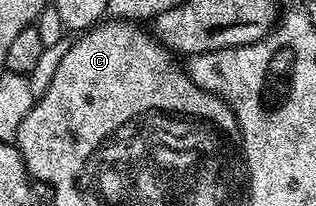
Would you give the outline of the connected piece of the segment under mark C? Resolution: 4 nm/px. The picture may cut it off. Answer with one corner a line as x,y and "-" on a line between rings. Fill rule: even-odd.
107,18
105,21
93,26
89,31
79,34
78,40
73,40
70,43
68,53
64,53
64,61
60,61
59,68
56,69
55,76
52,77
52,85
48,85
48,93
44,93
44,97
34,100
34,107
28,113
28,117
24,117
24,125
20,125
18,130
18,138
16,140
16,146
20,157
24,161
26,166
26,174
30,176
31,180
37,181
38,179
42,183
47,183
51,188
56,185
64,185
70,187
73,185
75,176
78,174
78,170
82,168
82,163
85,160
86,155
89,155
91,149
96,145
100,145
104,141
104,137
107,130
113,130
117,127
118,123
122,123
126,116
133,115
137,111
142,111
147,107
171,107
181,109
193,109
194,114
204,115
206,118
214,119
215,122
219,122
221,126
225,126
225,129
231,131
231,134
239,134
238,119
234,116
234,111
231,109
230,104
225,99
219,97
217,94
209,95
209,90
198,87
193,81
190,80
189,74
185,70
182,71
174,64
175,56
171,54
169,50
149,30
146,31
145,26
139,25
137,22
131,21
128,18

